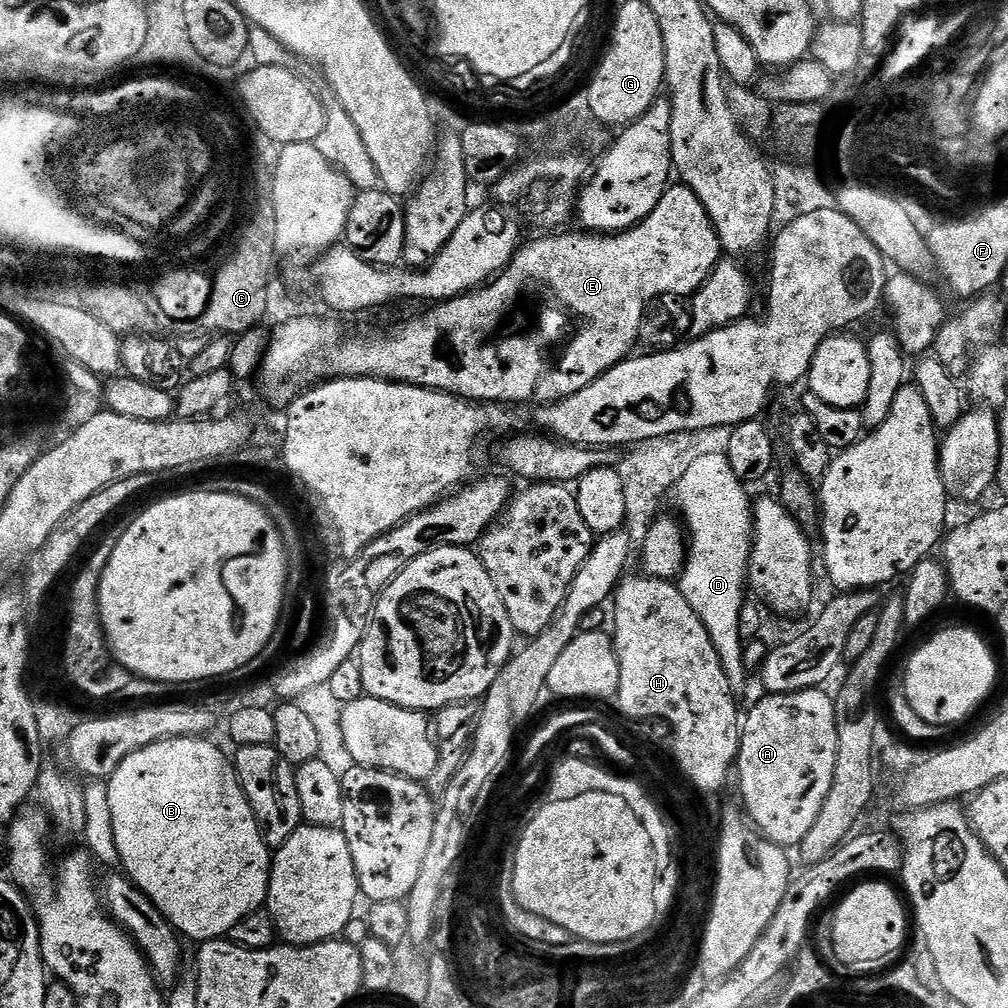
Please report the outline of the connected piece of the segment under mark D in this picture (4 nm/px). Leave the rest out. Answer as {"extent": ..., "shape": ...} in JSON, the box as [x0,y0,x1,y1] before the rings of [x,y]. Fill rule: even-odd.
{"extent":[670,453,754,686],"shape":[[[716,453],[705,454],[691,462],[686,474],[670,489],[688,539],[684,570],[678,577],[680,592],[698,618],[702,618],[714,642],[714,650],[718,650],[722,670],[726,670],[733,686],[740,686],[746,675],[745,641],[739,636],[739,616],[746,603],[744,588],[746,592],[754,535],[754,504],[751,499],[748,501],[744,488],[747,488],[745,481],[736,477],[727,455]]]}

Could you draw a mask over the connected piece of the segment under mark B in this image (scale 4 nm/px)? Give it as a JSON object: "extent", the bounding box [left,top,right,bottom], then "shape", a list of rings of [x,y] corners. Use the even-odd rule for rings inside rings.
{"extent":[106,736,273,942],"shape":[[[172,736],[168,740],[156,740],[144,748],[138,748],[114,769],[106,783],[109,790],[110,815],[113,819],[114,842],[117,843],[118,854],[123,871],[129,880],[134,881],[138,887],[151,900],[156,903],[160,913],[167,918],[169,924],[176,929],[181,937],[203,942],[205,940],[219,940],[227,937],[242,918],[252,912],[259,912],[265,907],[268,899],[268,883],[272,873],[273,853],[264,841],[264,833],[256,820],[254,810],[242,790],[239,778],[231,759],[224,757],[224,752],[216,744],[211,744],[204,736]]]}

